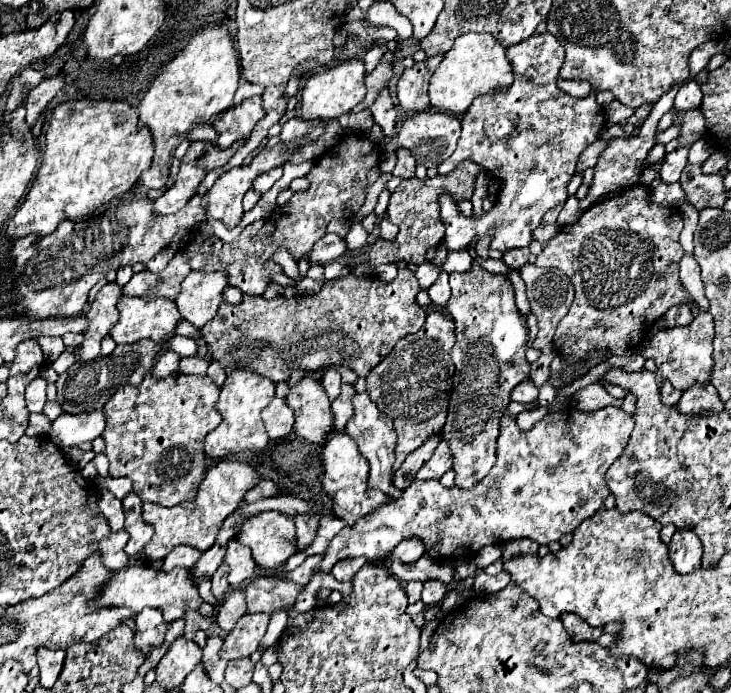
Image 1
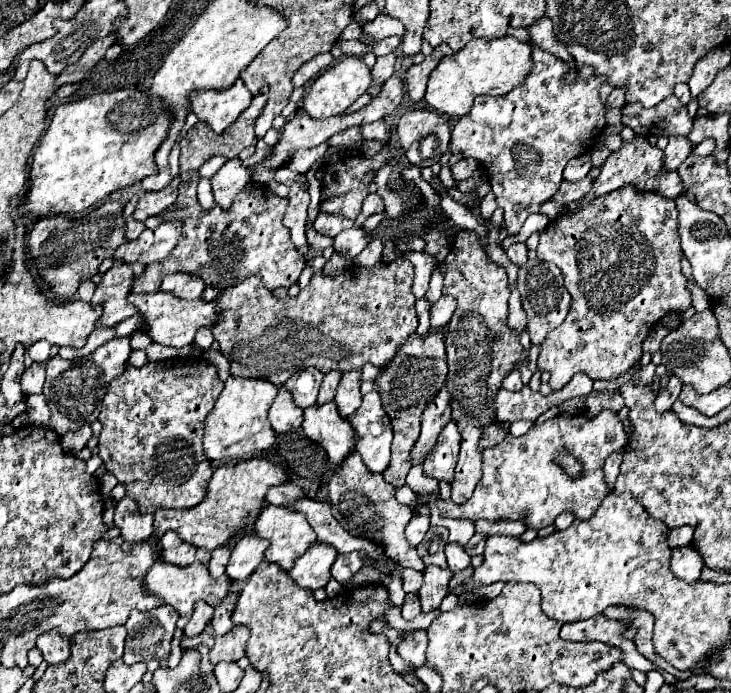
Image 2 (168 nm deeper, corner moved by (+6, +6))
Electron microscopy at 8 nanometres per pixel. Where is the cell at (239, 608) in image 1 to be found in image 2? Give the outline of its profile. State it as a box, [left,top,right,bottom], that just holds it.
[211,592,237,634]

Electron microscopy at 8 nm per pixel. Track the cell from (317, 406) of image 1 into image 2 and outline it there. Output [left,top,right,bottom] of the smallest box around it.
[303,402,357,466]

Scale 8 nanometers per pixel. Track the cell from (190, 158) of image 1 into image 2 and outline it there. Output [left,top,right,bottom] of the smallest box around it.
[133,178,179,222]

